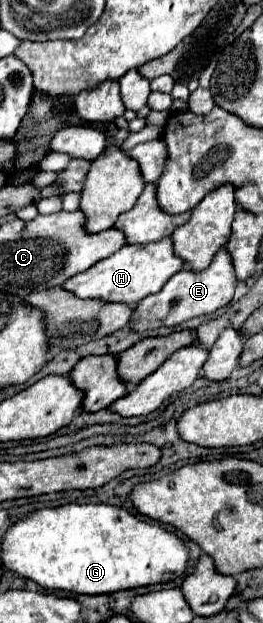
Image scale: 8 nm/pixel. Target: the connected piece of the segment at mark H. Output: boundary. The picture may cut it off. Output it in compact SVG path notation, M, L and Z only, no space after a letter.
M163 237L161 241L149 245L125 245L117 253L101 259L87 271L67 279L63 287L75 293L81 299L103 299L103 301L117 301L135 307L147 295L161 291L161 287L185 267L185 263L175 255L171 237Z

